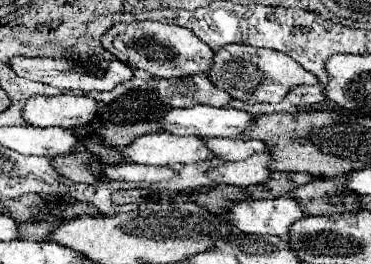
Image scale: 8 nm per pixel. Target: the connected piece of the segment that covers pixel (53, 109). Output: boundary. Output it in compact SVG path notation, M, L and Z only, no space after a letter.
M57 95L31 97L23 109L23 117L35 127L79 127L89 125L97 115L99 103L93 97Z

